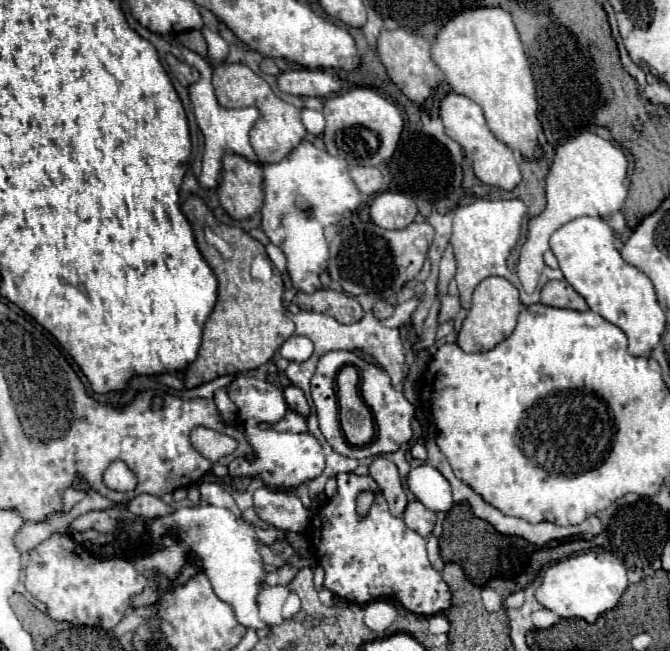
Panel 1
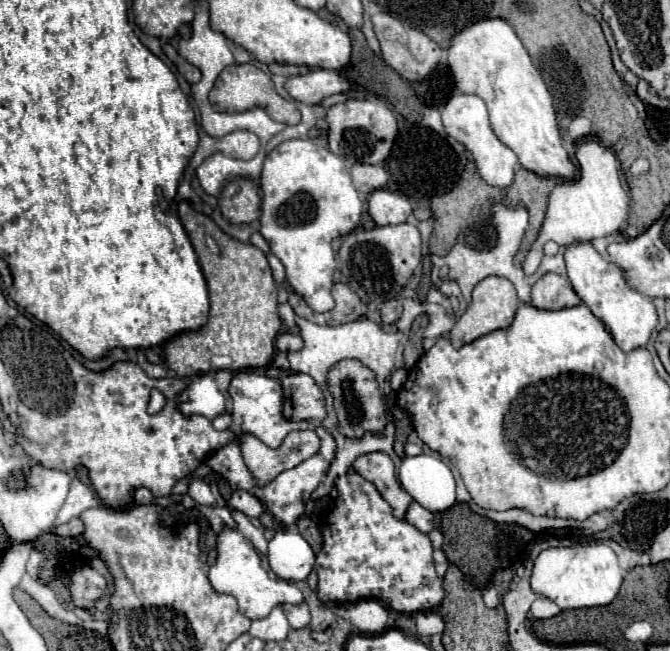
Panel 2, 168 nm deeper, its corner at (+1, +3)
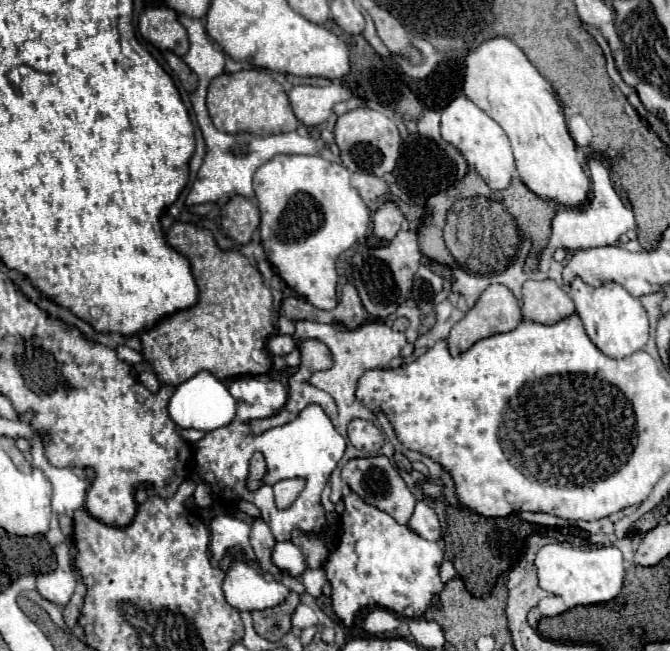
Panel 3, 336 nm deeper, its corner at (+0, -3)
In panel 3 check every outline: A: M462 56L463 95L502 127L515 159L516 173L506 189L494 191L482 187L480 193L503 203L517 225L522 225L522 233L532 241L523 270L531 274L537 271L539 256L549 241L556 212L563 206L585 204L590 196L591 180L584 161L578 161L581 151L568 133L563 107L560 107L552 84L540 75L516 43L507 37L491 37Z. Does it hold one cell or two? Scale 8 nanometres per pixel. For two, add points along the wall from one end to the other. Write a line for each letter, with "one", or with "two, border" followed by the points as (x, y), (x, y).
A: two, border (515, 173), (531, 190), (542, 198), (553, 199), (562, 206)

